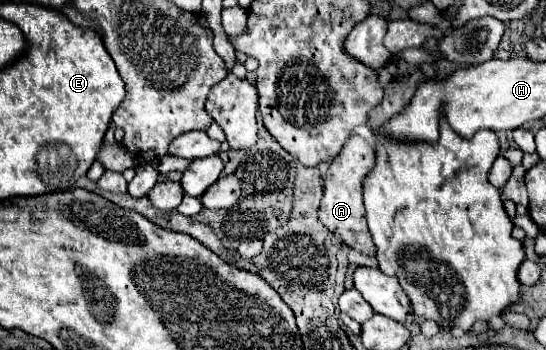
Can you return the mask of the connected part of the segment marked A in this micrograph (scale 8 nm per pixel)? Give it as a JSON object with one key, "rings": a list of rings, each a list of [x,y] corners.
{"rings":[[[351,135],[347,143],[343,145],[343,151],[331,161],[331,167],[325,175],[325,187],[323,187],[323,199],[319,207],[319,219],[321,223],[341,237],[341,241],[355,251],[375,257],[375,243],[371,241],[371,233],[365,221],[365,207],[363,207],[363,179],[373,171],[375,167],[375,147],[359,137]]]}

